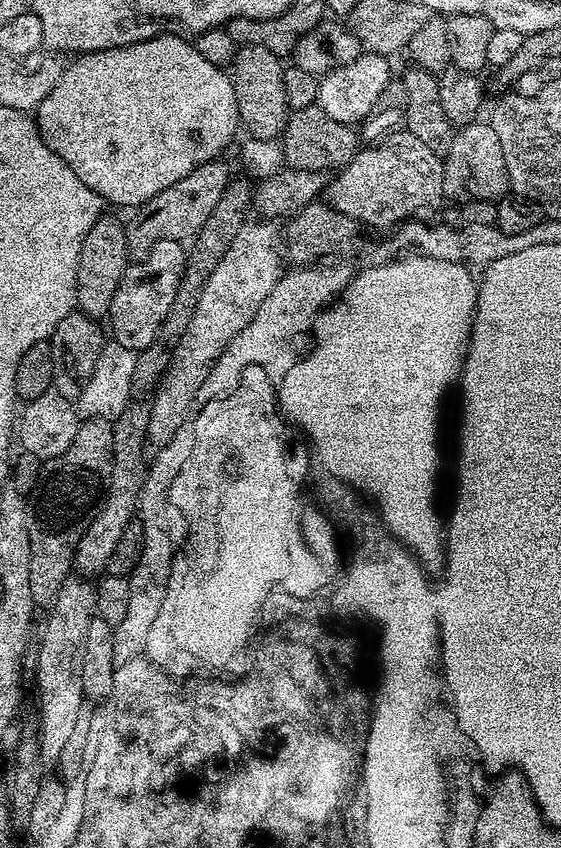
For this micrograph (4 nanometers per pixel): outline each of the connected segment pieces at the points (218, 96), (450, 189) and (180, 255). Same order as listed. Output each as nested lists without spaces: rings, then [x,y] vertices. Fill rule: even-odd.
[[[155,36],[126,46],[86,52],[73,60],[54,90],[34,110],[34,119],[50,148],[109,205],[132,208],[147,204],[198,166],[217,159],[231,142],[236,123],[241,123],[233,77],[229,73],[227,76],[221,65],[207,61],[195,43],[184,36]]]
[[[473,122],[461,127],[447,145],[448,157],[445,155],[442,160],[442,190],[449,201],[496,202],[509,191],[510,181],[506,170],[506,158],[502,154],[502,142],[498,142],[498,134],[492,129],[491,123],[480,123]]]
[[[178,240],[158,242],[148,251],[146,259],[129,263],[106,317],[107,323],[112,323],[111,339],[134,353],[140,353],[144,348],[157,343],[176,295],[180,293],[185,267],[186,248]]]

